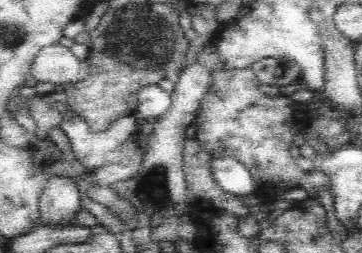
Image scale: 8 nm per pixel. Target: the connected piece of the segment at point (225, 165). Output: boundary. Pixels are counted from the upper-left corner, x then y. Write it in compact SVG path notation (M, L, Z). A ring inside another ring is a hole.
M215 158L213 160L213 178L215 182L235 194L235 196L255 196L257 192L257 182L249 174L249 170L237 162L235 158Z

